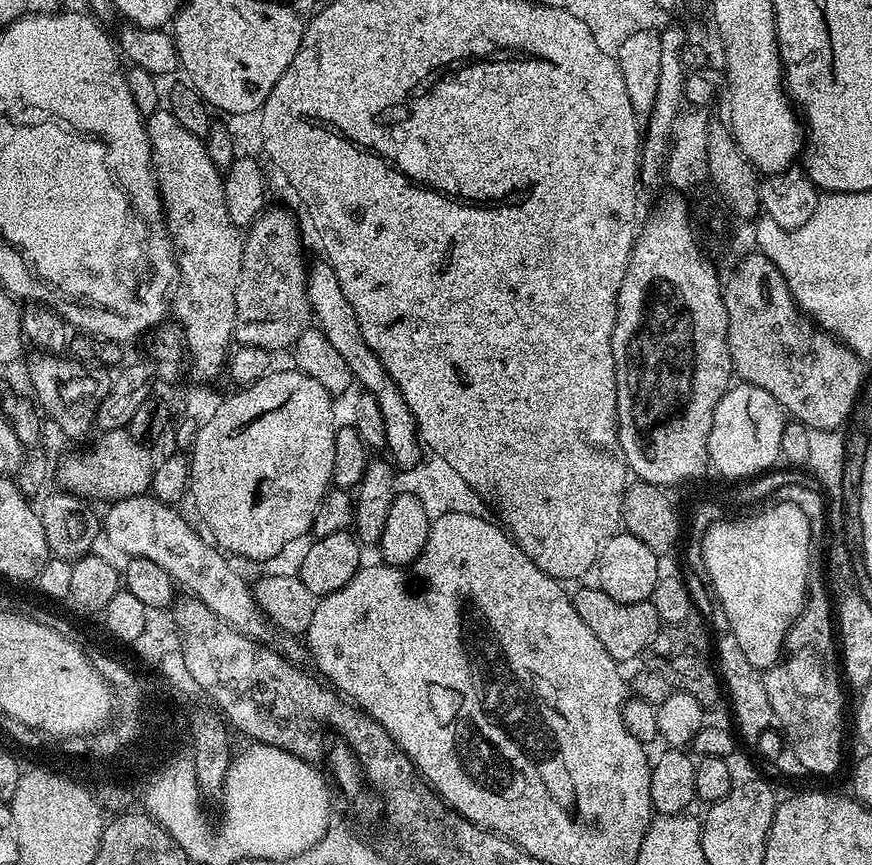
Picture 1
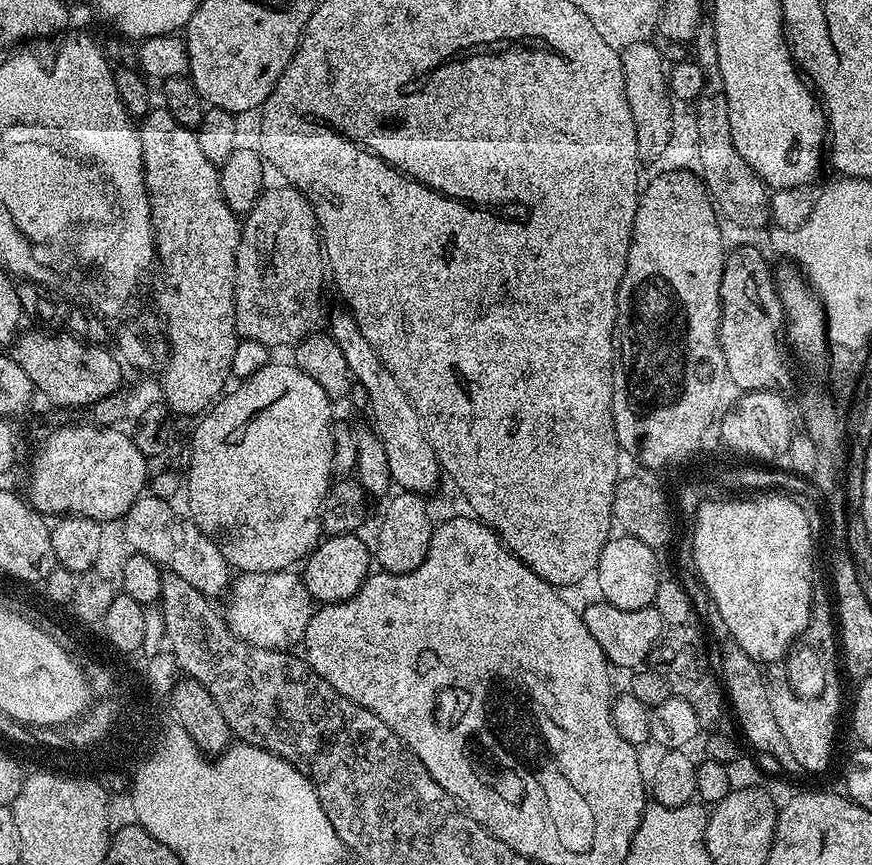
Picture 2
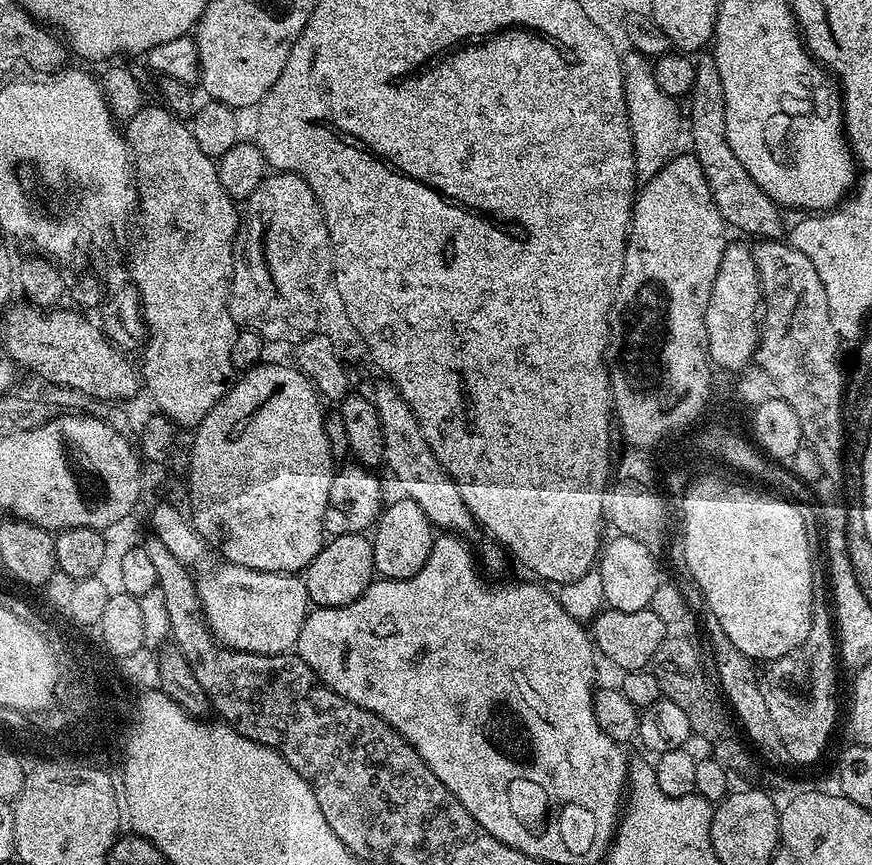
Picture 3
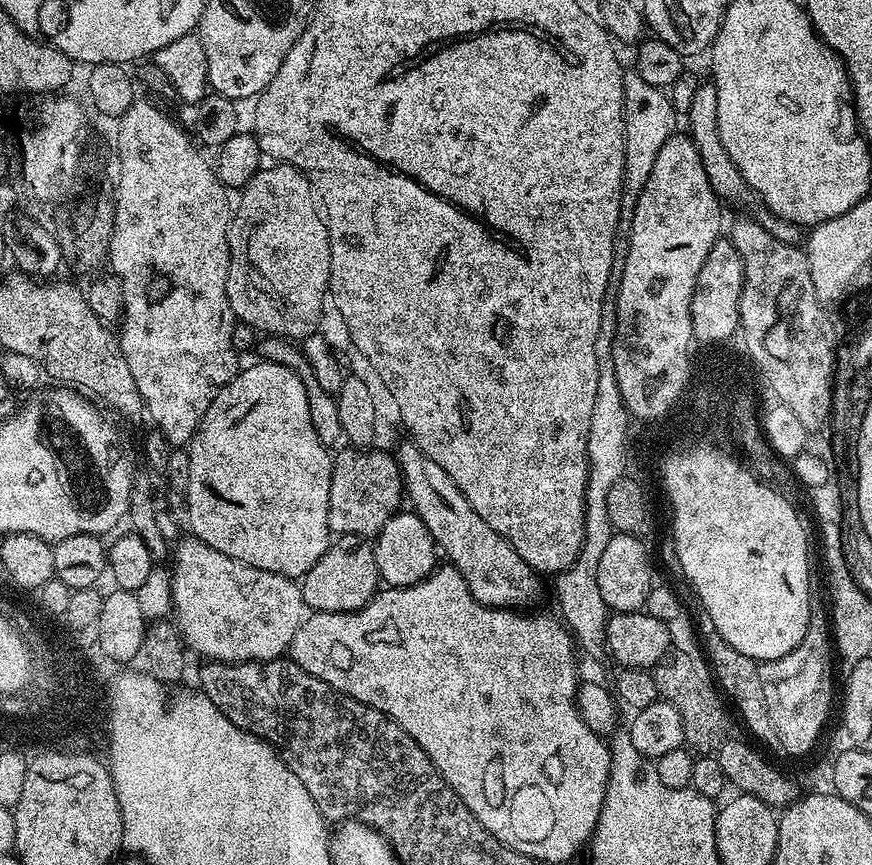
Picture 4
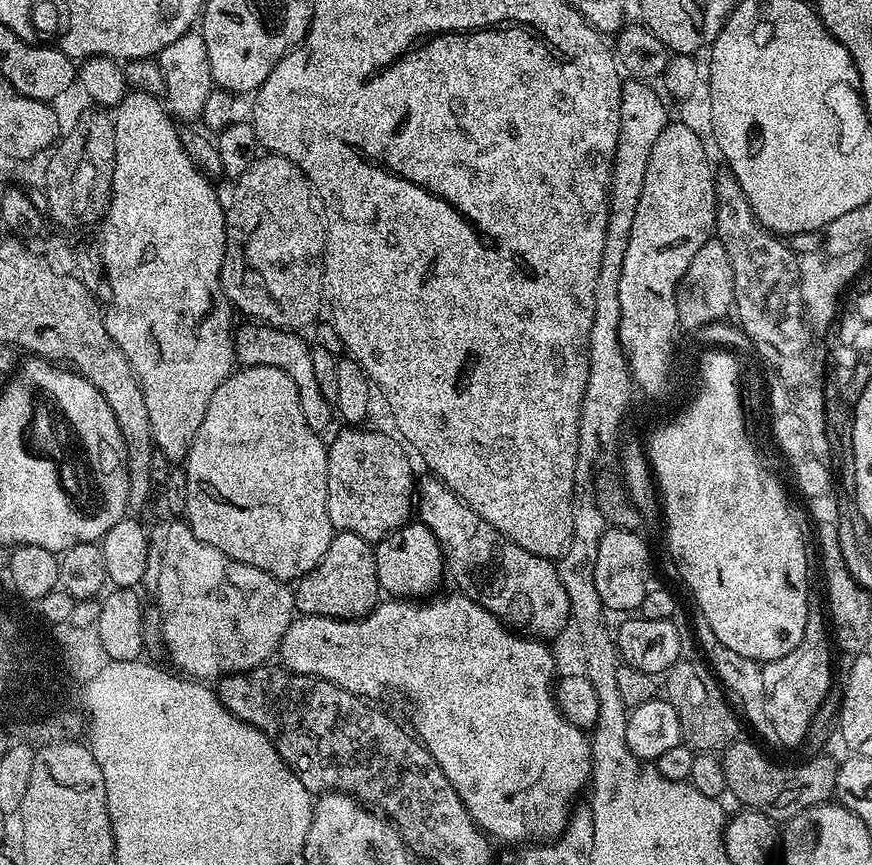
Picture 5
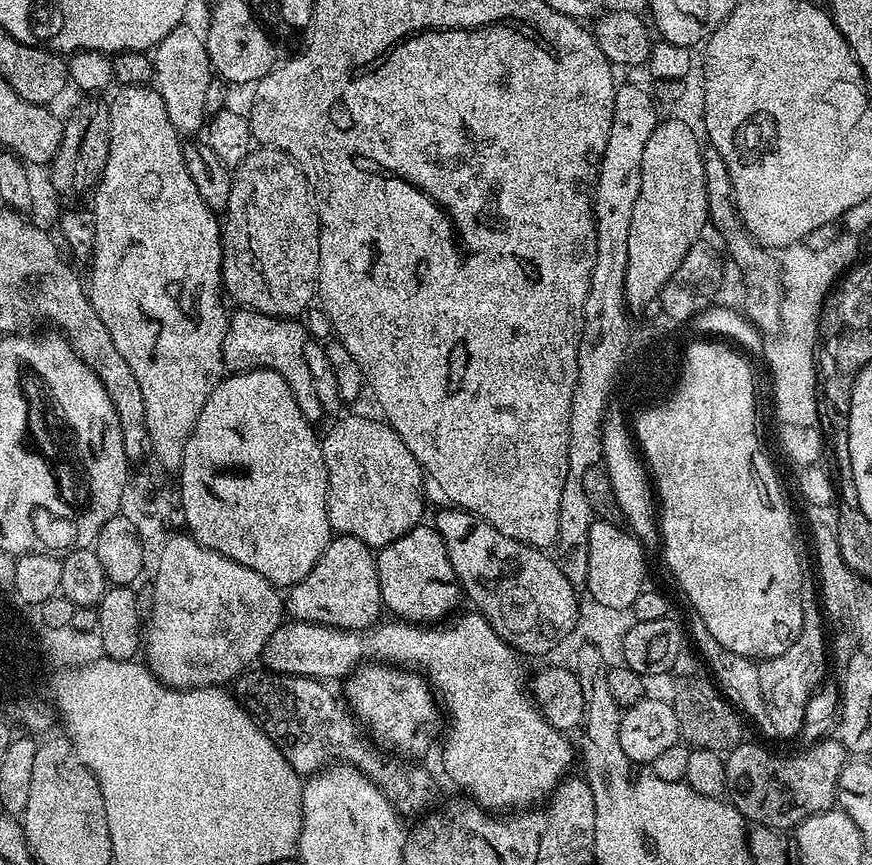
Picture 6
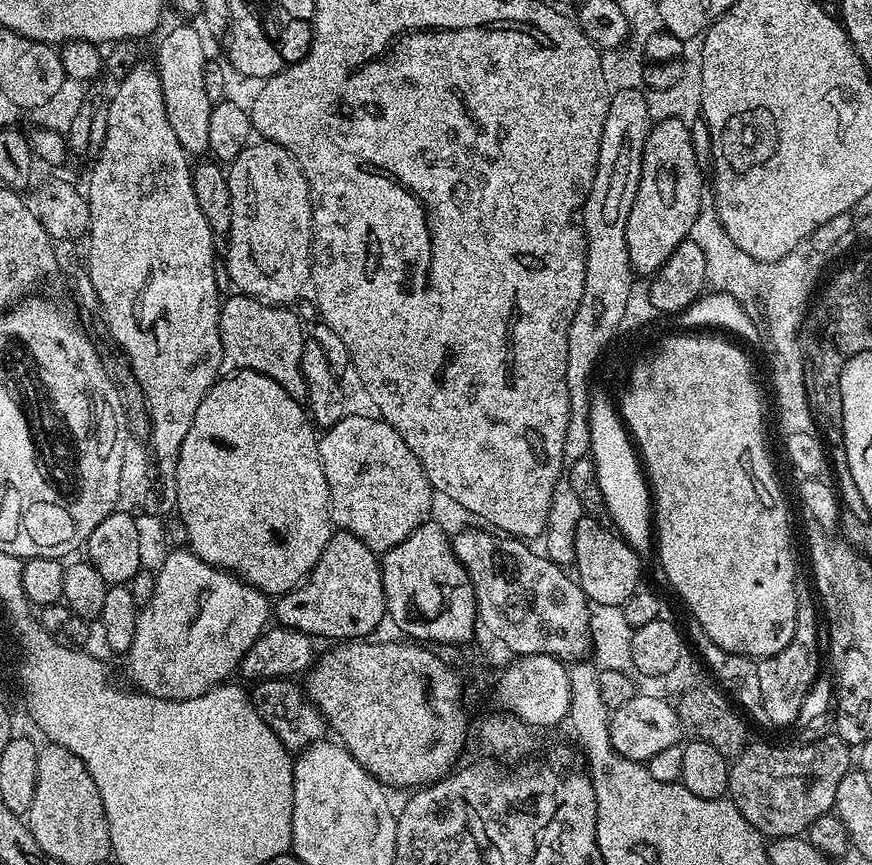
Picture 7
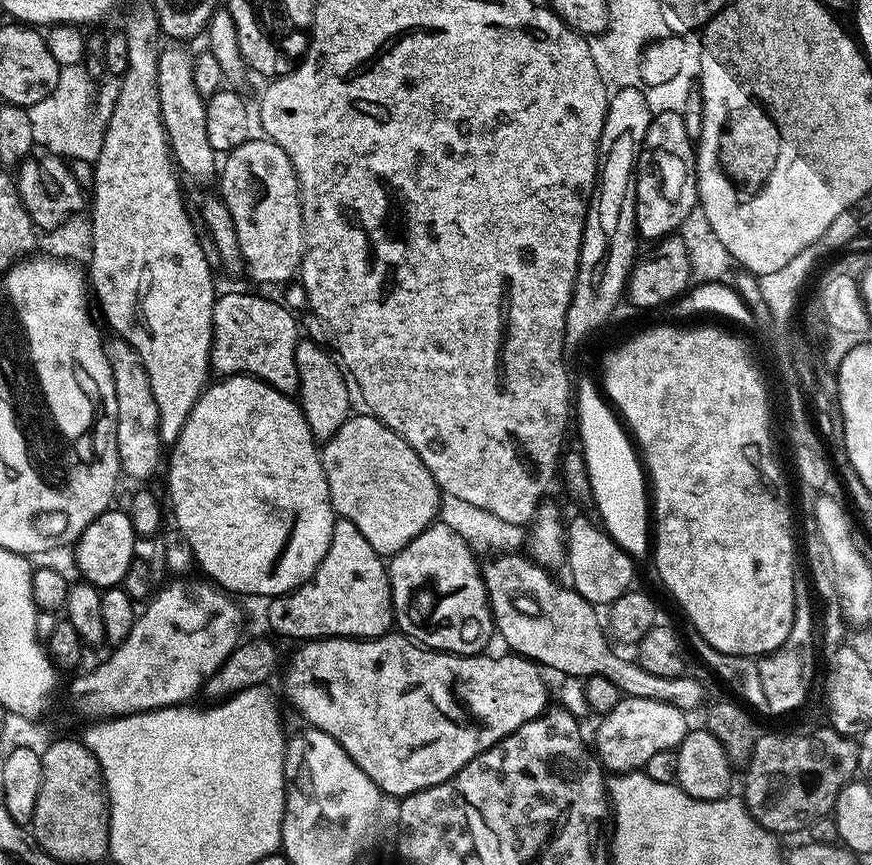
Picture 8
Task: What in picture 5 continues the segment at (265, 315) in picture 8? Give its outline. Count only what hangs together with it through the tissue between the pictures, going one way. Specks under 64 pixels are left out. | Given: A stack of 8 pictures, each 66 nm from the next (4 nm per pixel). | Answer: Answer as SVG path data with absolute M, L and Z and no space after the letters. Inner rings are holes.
M244 322L235 329L234 343L236 346L236 359L241 365L253 368L254 366L274 366L282 370L282 374L290 374L294 386L300 391L302 414L306 418L306 426L310 430L324 434L334 419L333 401L322 394L318 386L318 378L314 375L314 358L312 348L303 340L303 335L286 328L272 328L269 324L259 322Z

